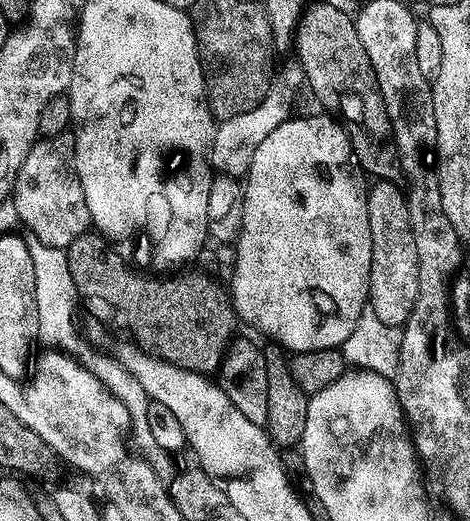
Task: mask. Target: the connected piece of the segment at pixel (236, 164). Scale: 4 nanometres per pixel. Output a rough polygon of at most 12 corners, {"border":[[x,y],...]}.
{"border":[[302,66],[273,78],[260,104],[217,122],[208,158],[241,174],[257,145],[295,112]]}

